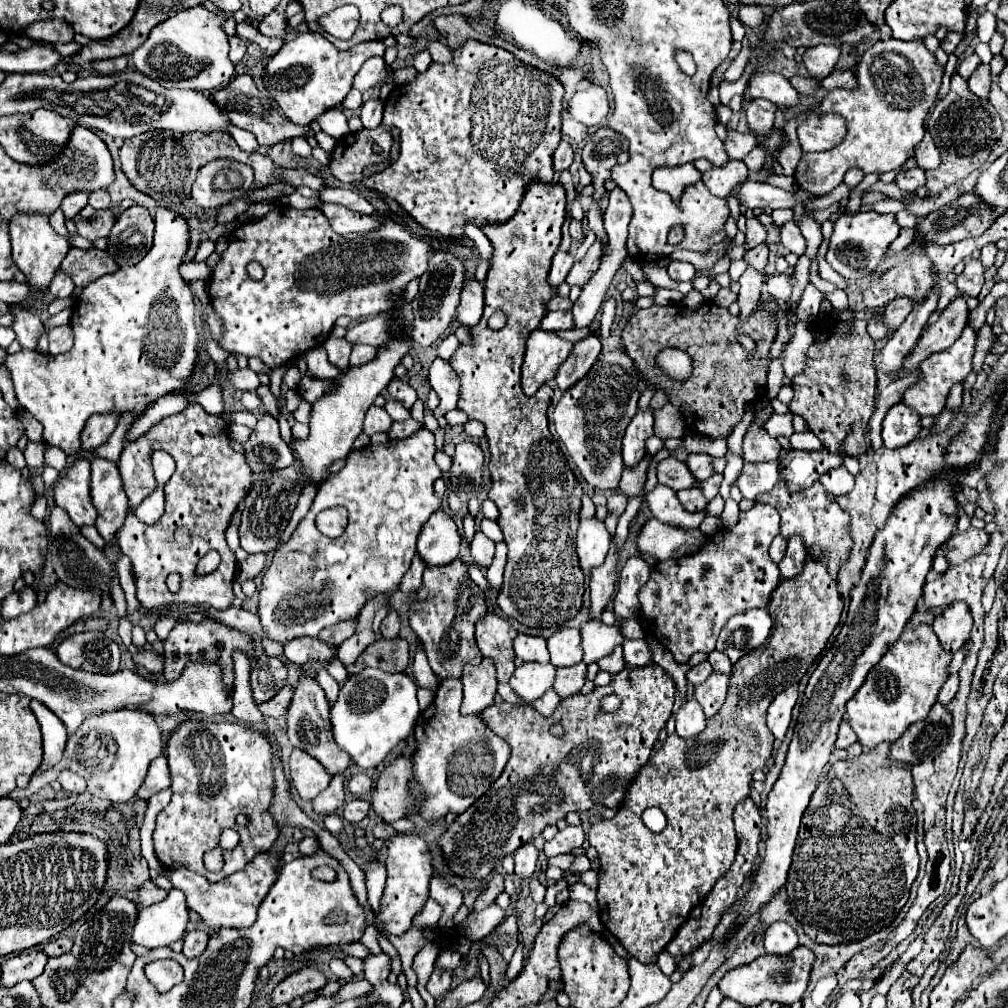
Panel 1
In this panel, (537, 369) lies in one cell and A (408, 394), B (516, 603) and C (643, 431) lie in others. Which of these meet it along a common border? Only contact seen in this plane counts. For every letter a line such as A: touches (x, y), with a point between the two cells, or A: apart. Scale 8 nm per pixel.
A: apart
B: touches (523, 361)
C: apart

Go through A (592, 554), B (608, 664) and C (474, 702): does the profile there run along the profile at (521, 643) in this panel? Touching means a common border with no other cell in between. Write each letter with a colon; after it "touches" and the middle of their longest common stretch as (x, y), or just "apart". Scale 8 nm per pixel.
A: apart
B: apart
C: apart

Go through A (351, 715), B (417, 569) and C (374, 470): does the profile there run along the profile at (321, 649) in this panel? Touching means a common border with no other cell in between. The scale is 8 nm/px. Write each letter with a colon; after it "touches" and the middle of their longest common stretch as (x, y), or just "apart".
A: apart
B: apart
C: touches (300, 637)

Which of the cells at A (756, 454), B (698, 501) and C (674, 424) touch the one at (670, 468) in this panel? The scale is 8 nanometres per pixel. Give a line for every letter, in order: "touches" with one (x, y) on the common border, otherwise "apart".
A: apart
B: touches (687, 488)
C: apart

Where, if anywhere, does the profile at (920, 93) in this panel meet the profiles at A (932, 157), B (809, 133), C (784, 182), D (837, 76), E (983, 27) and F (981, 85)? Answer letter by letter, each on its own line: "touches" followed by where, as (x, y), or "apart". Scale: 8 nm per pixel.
A: touches (916, 146)
B: touches (843, 137)
C: touches (796, 181)
D: touches (847, 88)
E: apart
F: apart

